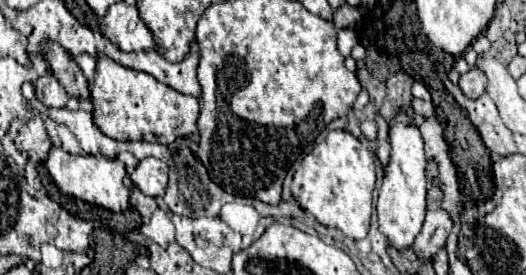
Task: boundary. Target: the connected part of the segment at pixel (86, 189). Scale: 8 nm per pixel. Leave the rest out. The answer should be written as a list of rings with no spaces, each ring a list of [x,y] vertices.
[[[52,147],[46,159],[46,169],[50,171],[54,183],[64,195],[76,197],[80,201],[86,201],[90,205],[104,207],[108,211],[120,213],[130,207],[130,189],[124,187],[124,177],[126,169],[124,163],[116,159],[106,159],[106,157],[82,157],[82,155],[70,155],[60,147]]]

